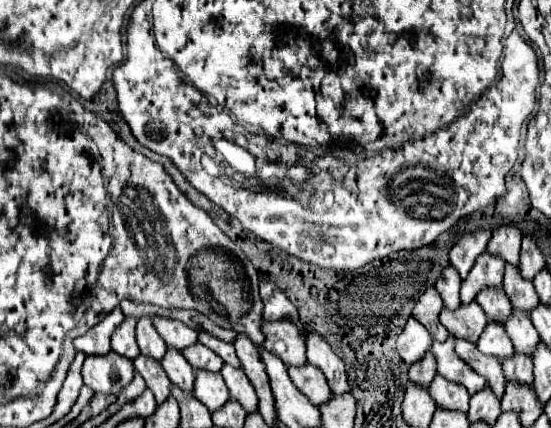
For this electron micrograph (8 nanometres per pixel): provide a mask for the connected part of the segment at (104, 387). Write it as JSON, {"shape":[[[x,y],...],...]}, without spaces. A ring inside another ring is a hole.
{"shape":[[[114,351],[106,357],[86,357],[82,367],[84,385],[100,395],[118,395],[134,379],[134,373],[132,363]]]}

